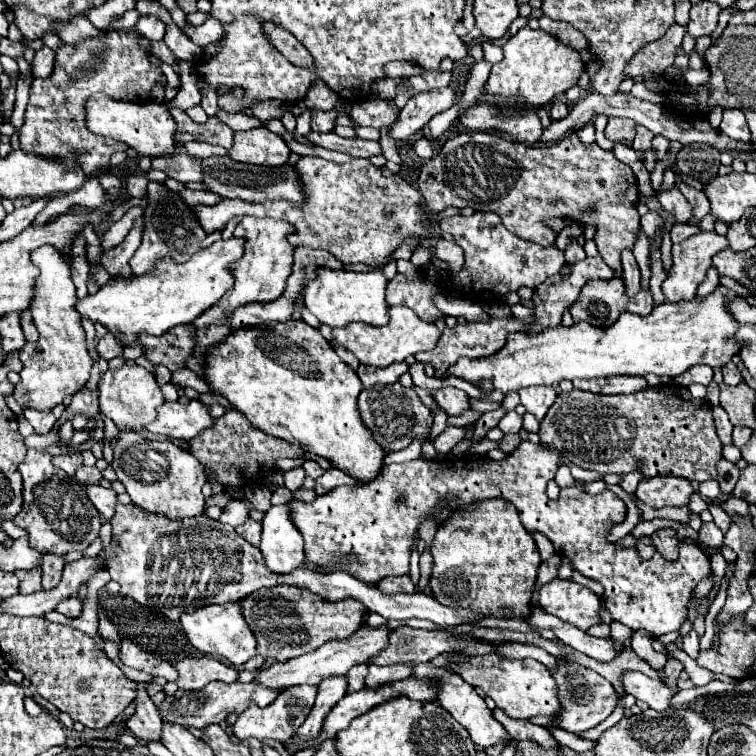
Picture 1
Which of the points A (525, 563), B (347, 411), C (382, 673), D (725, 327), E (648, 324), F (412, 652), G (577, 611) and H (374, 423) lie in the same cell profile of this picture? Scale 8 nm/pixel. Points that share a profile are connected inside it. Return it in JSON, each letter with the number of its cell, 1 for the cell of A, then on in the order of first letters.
{"A":1,"B":2,"C":3,"D":4,"E":4,"F":5,"G":6,"H":7}

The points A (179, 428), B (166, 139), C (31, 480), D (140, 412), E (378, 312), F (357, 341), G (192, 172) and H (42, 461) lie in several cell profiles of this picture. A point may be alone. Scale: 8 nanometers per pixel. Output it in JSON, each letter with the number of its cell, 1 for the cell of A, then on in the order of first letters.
{"A":1,"B":2,"C":3,"D":4,"E":5,"F":6,"G":7,"H":3}

